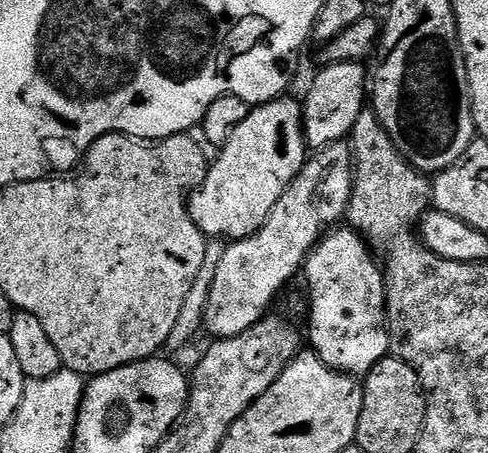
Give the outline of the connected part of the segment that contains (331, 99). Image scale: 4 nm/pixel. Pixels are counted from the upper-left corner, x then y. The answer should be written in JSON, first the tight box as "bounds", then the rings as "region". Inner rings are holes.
{"bounds":[302,62,369,152],"region":[[[332,62],[322,67],[323,71],[311,82],[307,90],[307,99],[302,99],[303,135],[307,138],[308,147],[318,152],[325,146],[332,146],[335,142],[342,142],[350,135],[353,124],[357,124],[357,116],[369,102],[369,70],[362,62]]]}

